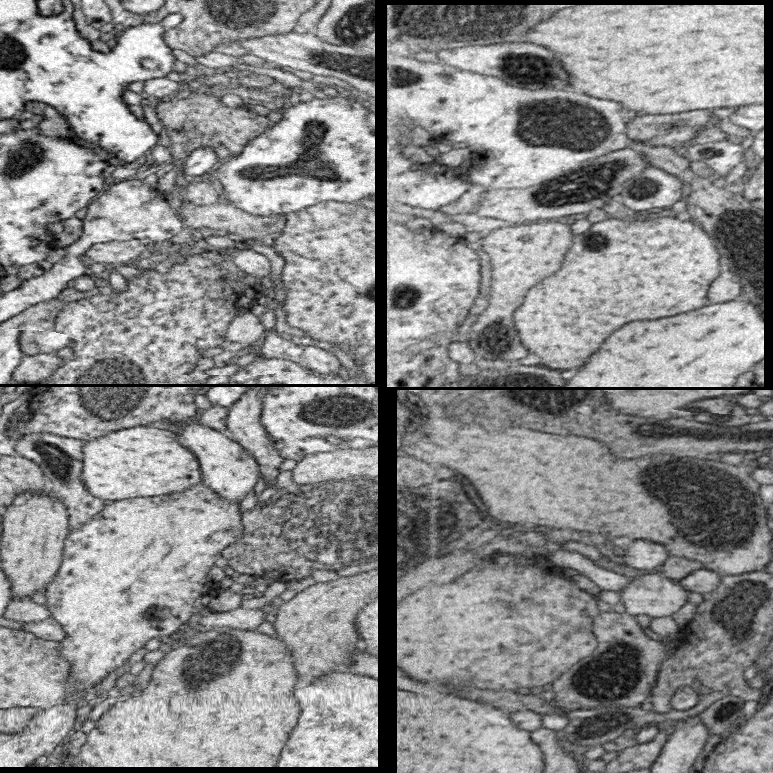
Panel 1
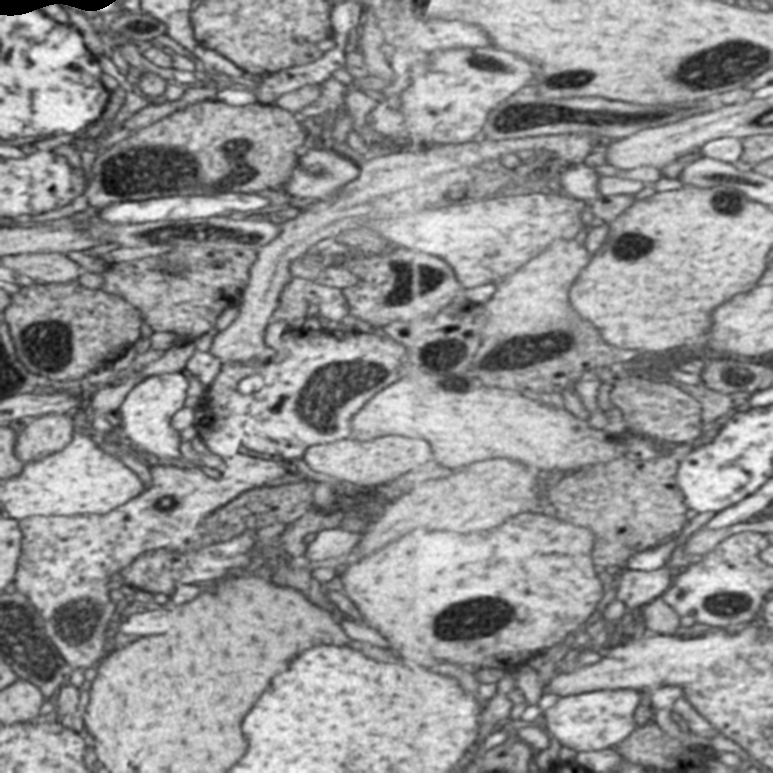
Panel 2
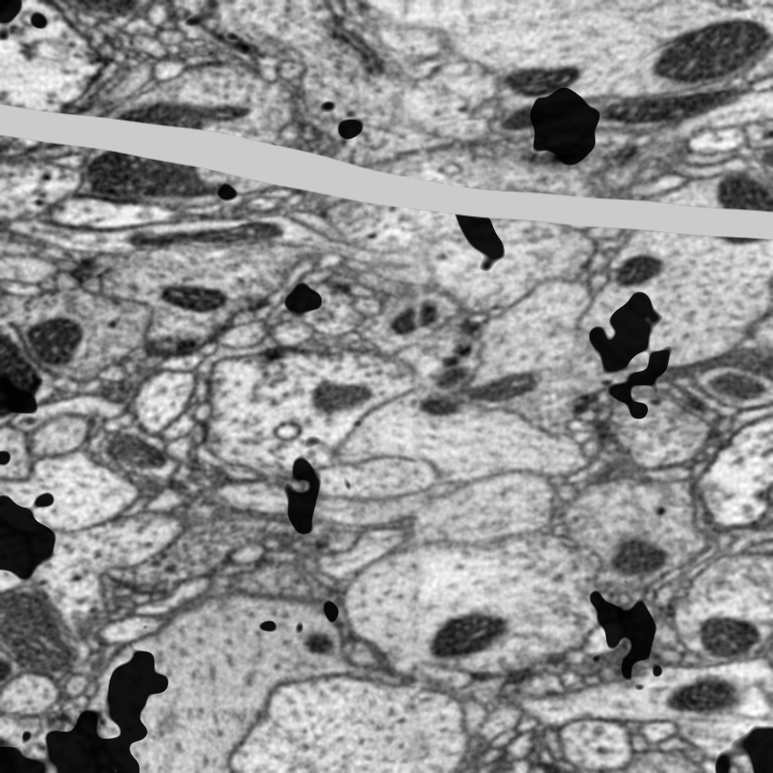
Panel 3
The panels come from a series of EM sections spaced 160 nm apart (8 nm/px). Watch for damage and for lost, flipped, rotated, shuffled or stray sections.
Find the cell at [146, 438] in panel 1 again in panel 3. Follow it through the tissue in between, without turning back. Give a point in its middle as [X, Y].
[67, 493]

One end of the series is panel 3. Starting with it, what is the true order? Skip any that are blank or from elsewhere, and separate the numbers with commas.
3, 2, 1

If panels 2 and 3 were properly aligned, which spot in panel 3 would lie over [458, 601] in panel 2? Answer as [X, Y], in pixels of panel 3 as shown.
[461, 621]

